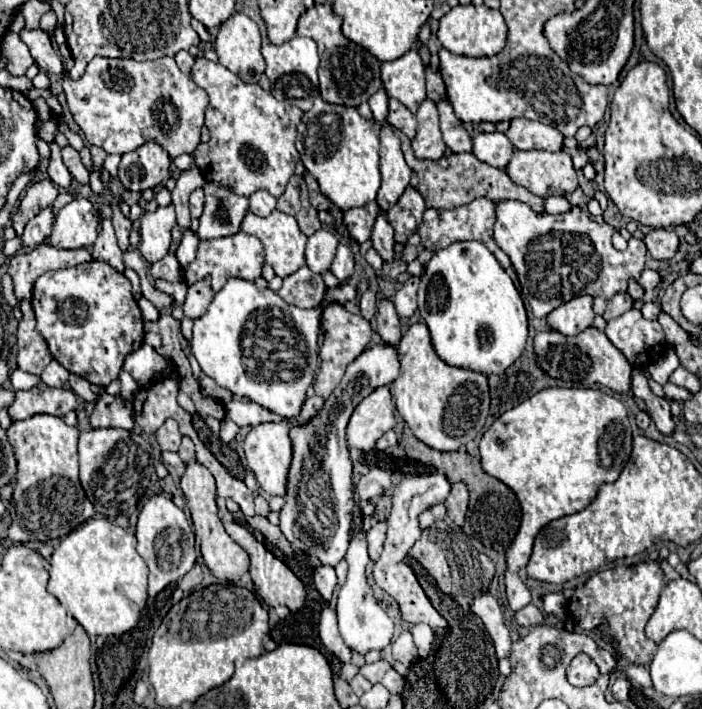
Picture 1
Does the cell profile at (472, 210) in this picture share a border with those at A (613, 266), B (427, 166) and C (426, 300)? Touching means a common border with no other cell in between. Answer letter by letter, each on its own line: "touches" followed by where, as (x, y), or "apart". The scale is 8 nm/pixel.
A: touches (494, 238)
B: touches (462, 204)
C: touches (470, 240)

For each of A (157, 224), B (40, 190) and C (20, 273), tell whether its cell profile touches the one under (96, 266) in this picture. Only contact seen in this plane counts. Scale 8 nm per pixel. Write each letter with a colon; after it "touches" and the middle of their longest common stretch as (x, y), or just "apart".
A: apart
B: apart
C: touches (54, 270)

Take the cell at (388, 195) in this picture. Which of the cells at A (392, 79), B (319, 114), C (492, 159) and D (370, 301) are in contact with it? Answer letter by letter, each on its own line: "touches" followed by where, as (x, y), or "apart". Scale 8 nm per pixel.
A: apart
B: touches (379, 162)
C: apart
D: apart

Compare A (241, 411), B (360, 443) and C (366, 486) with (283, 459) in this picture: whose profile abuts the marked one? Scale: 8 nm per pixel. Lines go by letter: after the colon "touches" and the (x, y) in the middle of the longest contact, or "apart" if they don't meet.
A: touches (267, 422)
B: apart
C: apart

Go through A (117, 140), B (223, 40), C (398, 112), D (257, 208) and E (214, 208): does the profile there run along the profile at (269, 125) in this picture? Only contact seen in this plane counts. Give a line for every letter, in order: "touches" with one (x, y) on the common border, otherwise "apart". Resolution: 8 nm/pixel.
A: touches (204, 91)
B: touches (236, 74)
C: apart
D: touches (264, 189)
E: touches (226, 185)

